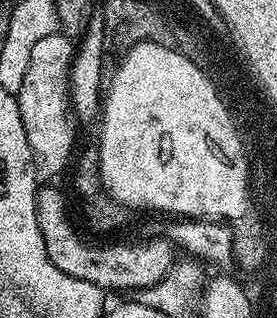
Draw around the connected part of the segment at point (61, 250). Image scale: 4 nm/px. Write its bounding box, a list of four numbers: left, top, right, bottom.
[36,184,174,292]

